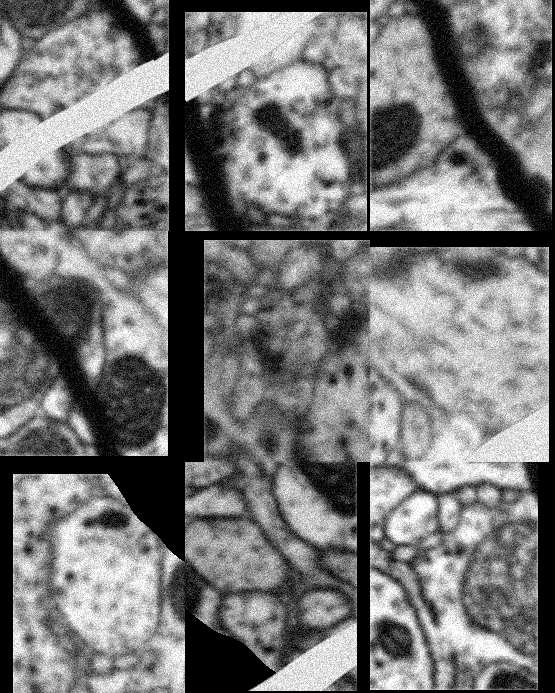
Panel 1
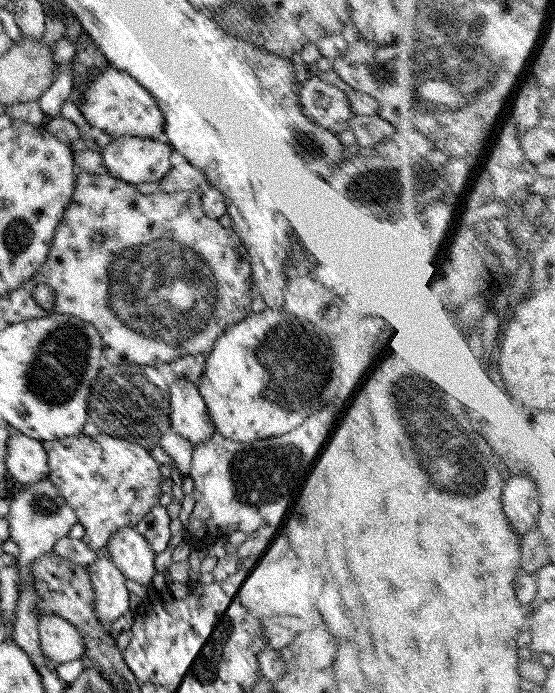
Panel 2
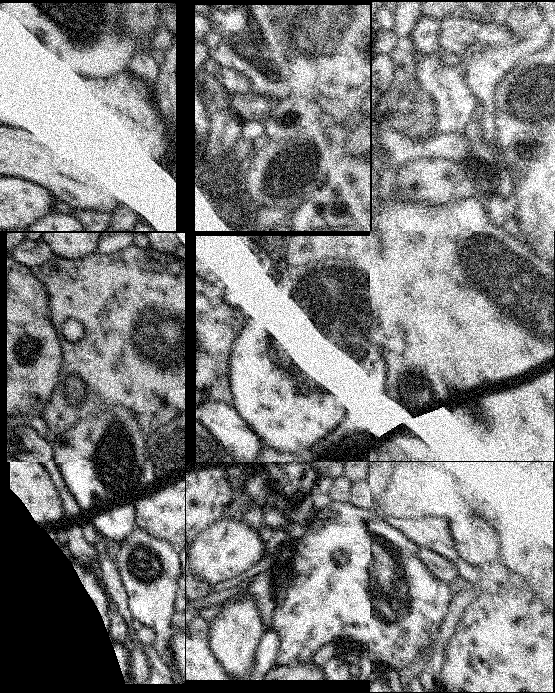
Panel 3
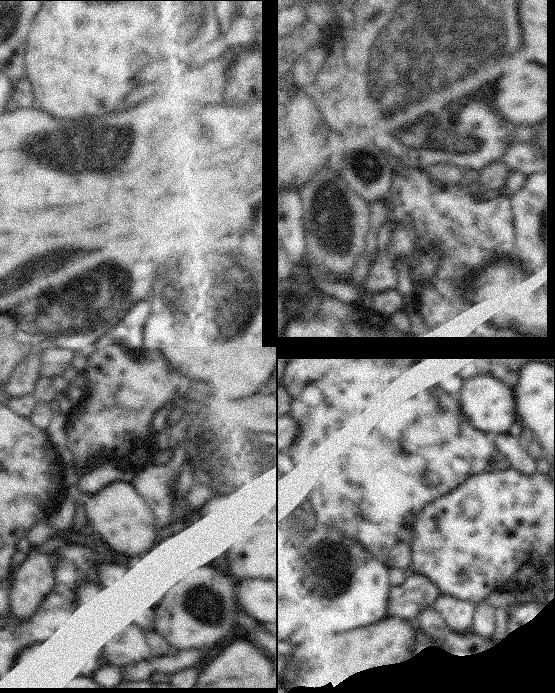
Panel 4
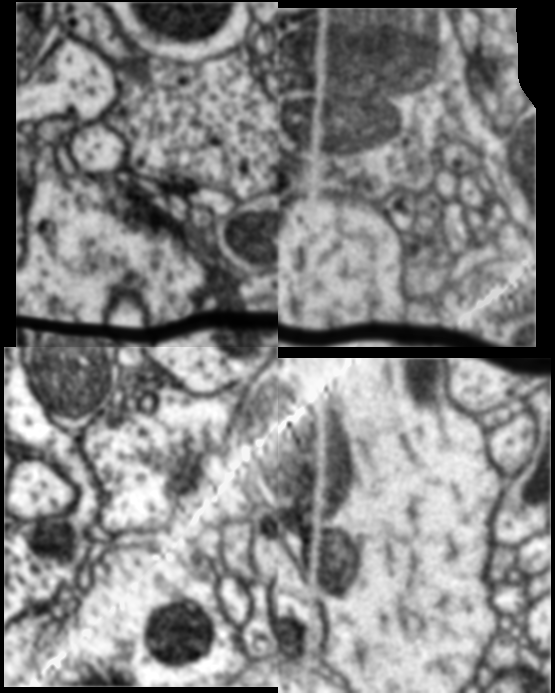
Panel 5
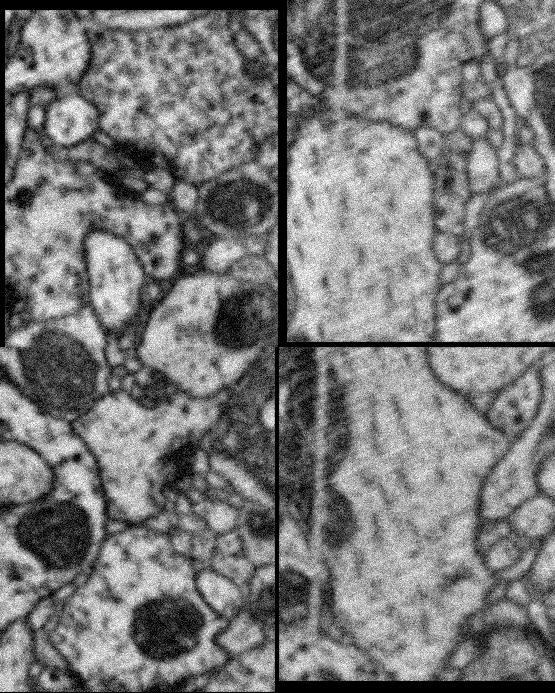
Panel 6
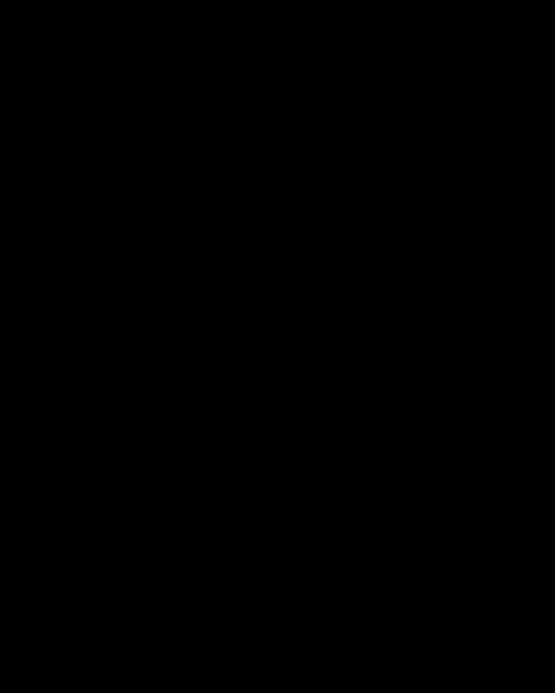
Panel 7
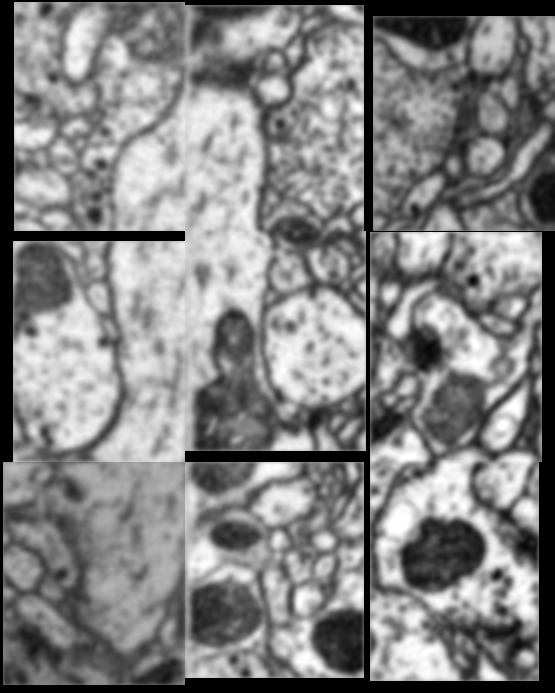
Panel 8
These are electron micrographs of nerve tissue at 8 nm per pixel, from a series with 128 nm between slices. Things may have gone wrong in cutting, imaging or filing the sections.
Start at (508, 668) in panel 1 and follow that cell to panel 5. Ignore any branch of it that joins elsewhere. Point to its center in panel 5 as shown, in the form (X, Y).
(27, 567)

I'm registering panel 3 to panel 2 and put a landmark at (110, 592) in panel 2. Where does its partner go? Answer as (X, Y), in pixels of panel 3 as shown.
(241, 604)

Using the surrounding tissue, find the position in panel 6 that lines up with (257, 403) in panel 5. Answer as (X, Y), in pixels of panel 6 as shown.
(254, 400)

